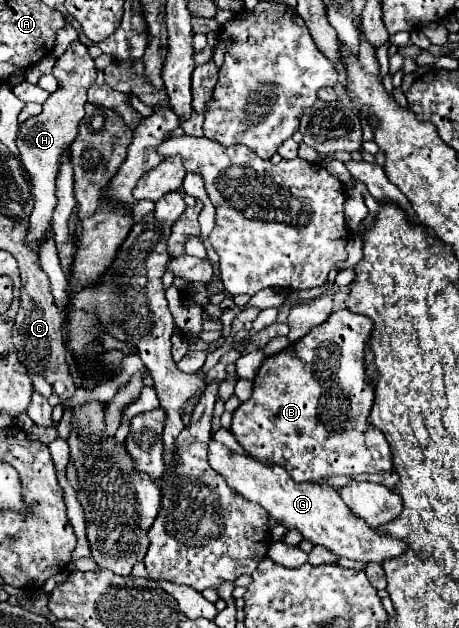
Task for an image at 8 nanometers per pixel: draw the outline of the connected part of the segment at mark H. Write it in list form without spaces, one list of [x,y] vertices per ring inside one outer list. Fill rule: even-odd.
[[[75,40],[75,42],[69,44],[69,48],[63,52],[63,56],[57,58],[53,74],[63,84],[63,90],[53,92],[47,98],[47,102],[43,104],[43,112],[39,116],[25,120],[21,124],[21,130],[19,130],[19,136],[17,136],[21,162],[31,176],[31,194],[35,198],[35,208],[33,208],[33,214],[31,214],[31,228],[29,228],[29,234],[27,234],[27,244],[33,250],[37,250],[39,242],[43,240],[43,236],[49,230],[51,216],[53,216],[53,210],[55,210],[55,204],[57,204],[55,178],[57,178],[57,172],[59,172],[59,160],[61,160],[61,154],[75,140],[79,120],[83,118],[83,104],[87,102],[87,90],[91,88],[91,84],[97,78],[97,68],[95,68],[95,60],[87,52],[87,46],[81,44],[79,40]]]

